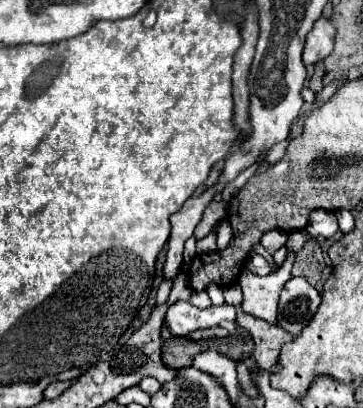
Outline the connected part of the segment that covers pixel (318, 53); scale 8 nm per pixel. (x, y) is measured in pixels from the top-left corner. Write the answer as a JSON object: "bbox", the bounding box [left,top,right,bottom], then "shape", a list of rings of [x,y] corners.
{"bbox":[303,17,335,65],"shape":[[[321,17],[313,31],[307,35],[305,41],[305,49],[303,49],[303,61],[307,65],[315,65],[319,61],[323,61],[327,55],[331,55],[333,51],[333,43],[335,43],[335,27],[331,23],[329,17]]]}

